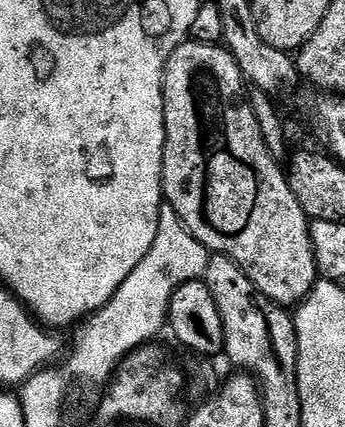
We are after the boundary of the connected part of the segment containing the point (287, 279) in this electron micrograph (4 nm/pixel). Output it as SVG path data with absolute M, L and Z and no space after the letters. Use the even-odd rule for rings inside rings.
M253 168L253 170L257 170L257 174L261 174L260 195L256 197L255 201L257 204L257 210L205 210L205 220L209 222L210 226L215 228L215 232L217 234L215 236L203 236L201 238L201 244L210 251L220 252L222 255L224 255L224 257L229 258L232 260L232 262L237 263L247 278L250 279L251 282L255 284L255 286L259 288L259 290L263 292L265 296L271 299L272 302L286 308L291 308L303 302L305 298L307 298L309 294L312 293L313 288L319 278L316 268L315 256L313 255L312 236L309 234L311 222L310 219L305 217L303 208L299 208L299 200L295 200L295 196L289 187L289 180L286 171L283 168L263 168L263 170L261 170L261 168Z

